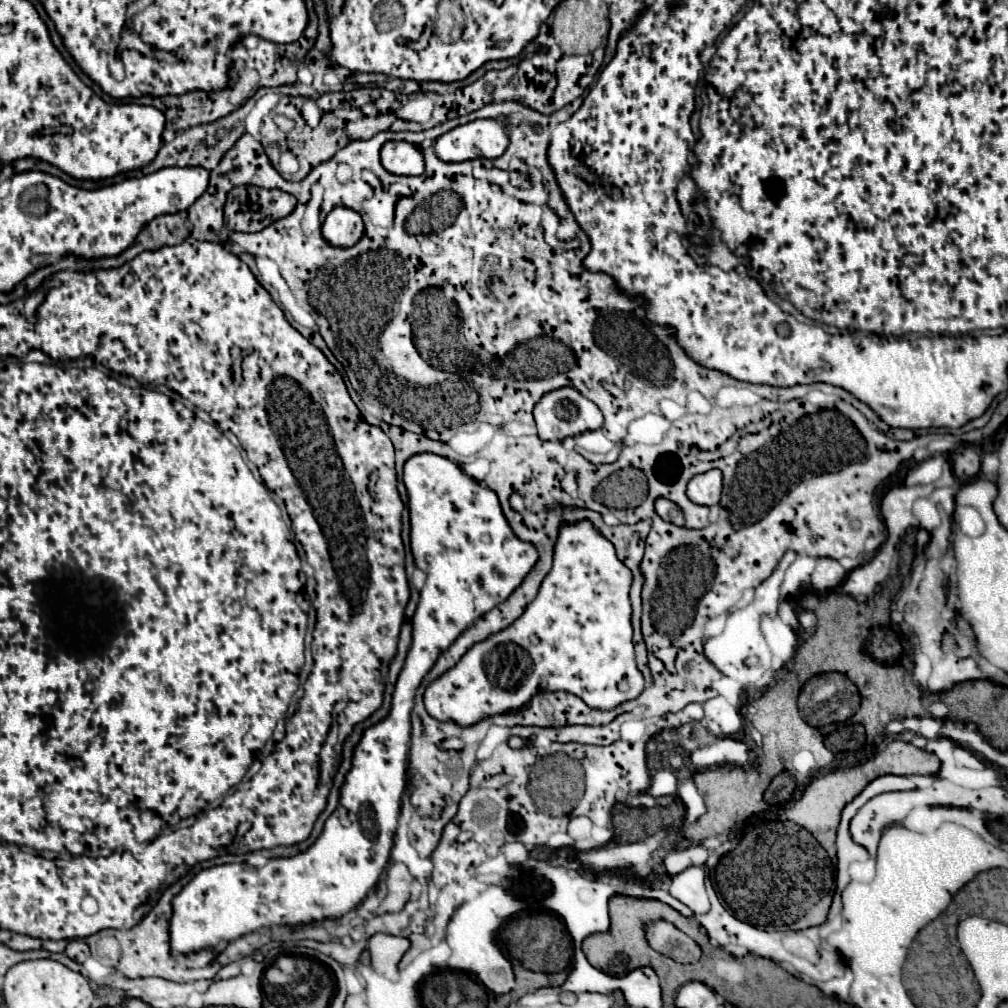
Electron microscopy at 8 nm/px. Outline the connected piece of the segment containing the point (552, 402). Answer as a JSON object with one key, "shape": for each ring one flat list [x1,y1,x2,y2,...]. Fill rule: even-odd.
{"shape":[[565,386,565,388,559,388,559,390,545,394,535,404,533,416,535,416,539,438,543,438,543,440,563,440,567,436,577,436,585,430,597,430,603,424,601,410,573,386]]}

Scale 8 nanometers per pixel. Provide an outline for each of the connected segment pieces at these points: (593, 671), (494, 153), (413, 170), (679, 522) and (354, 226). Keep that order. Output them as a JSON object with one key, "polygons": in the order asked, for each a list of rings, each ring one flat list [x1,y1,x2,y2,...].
{"polygons":[[[589,520,561,524,553,552,553,568,541,582,537,598,527,606,521,618,509,628,475,644,451,672,431,682,425,690,425,708,439,722,473,726,495,714,513,714,529,706,537,692,565,690,579,696,595,710,613,710,619,704,637,698,643,688,643,674,637,668,633,652,633,626,629,588,631,570,617,558,613,544]],[[473,120,457,126,435,142,435,152,443,162,465,162,475,158,499,158,509,146,509,136,497,120]],[[387,142,381,148,381,164,391,174,421,176,425,170,423,154,409,142]],[[657,500,657,502,655,502,655,510,657,510,657,514,659,514,665,522,671,522,671,524,675,524,675,526,683,526,683,524,685,524,685,518,683,518,681,508,679,508,675,502,671,502,671,500]],[[333,208,323,222,323,238,337,248,351,248,363,236,363,220,355,210]]]}

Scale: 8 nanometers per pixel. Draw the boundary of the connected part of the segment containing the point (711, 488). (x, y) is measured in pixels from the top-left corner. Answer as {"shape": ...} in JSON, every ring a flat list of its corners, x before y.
{"shape":[[709,470,695,476,687,486,687,496,691,502,701,506,715,506,721,498,723,476,719,470]]}

